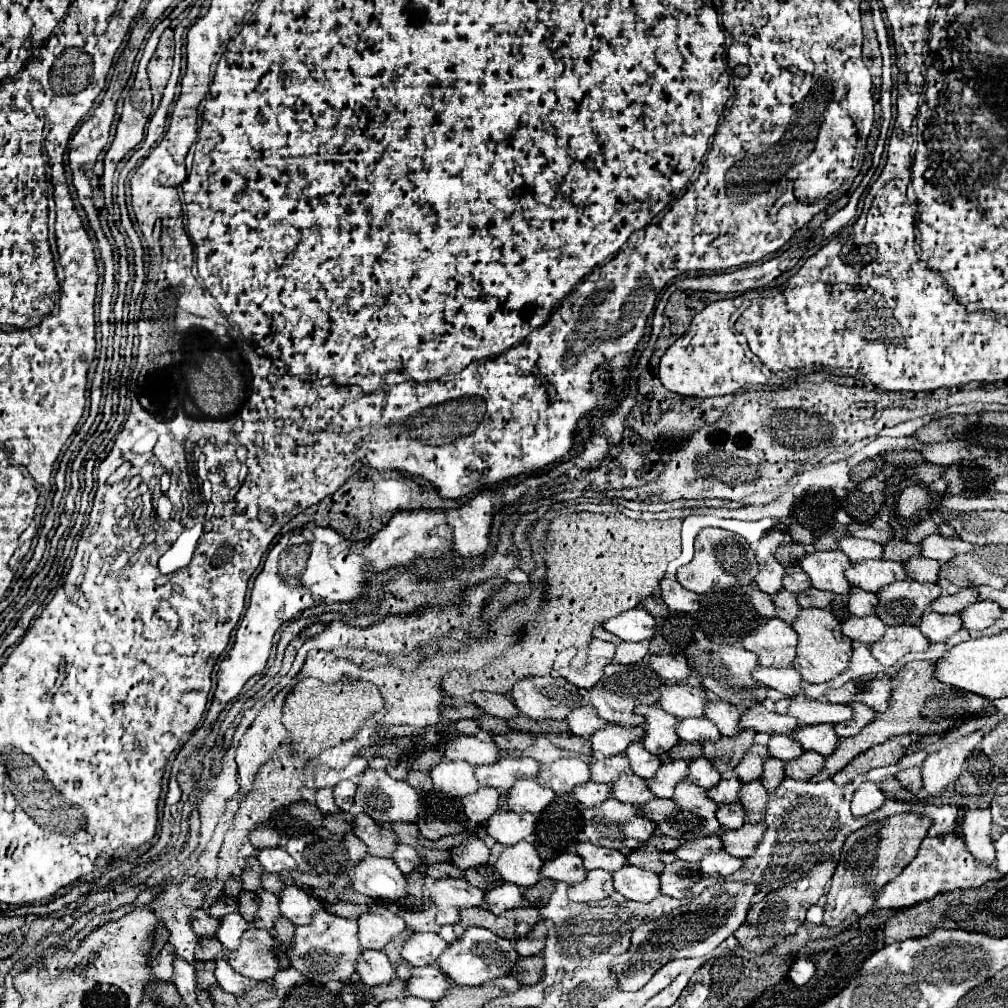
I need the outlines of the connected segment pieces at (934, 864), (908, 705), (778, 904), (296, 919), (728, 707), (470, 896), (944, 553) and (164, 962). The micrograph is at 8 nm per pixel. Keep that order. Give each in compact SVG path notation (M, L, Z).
M944 834L944 836L926 836L918 848L916 858L892 880L888 882L880 892L876 892L876 908L906 908L914 906L922 900L930 900L936 894L952 892L956 888L978 888L984 882L992 880L994 874L990 868L978 866L976 860L970 856L970 852L964 846L964 840L956 834Z
M914 660L914 662L904 664L900 668L900 672L892 678L890 708L882 714L876 714L874 722L868 724L860 734L856 734L852 738L842 738L836 752L826 758L822 774L816 776L814 780L820 782L820 780L826 780L826 778L832 778L848 762L852 762L858 754L866 752L868 748L882 744L890 736L944 734L944 732L948 732L948 730L952 730L960 724L982 718L988 712L990 700L986 700L984 696L976 696L974 692L960 692L960 688L948 688L948 684L940 684L940 680L936 680L934 666L936 664L932 664L928 660Z
M826 860L826 862L818 864L816 868L812 868L800 882L780 888L780 890L774 890L762 902L752 904L744 924L740 924L740 928L734 932L738 944L750 952L768 952L768 950L772 950L772 946L782 944L788 936L792 936L804 924L808 908L812 904L816 904L826 894L826 888L828 888L828 882L832 880L834 868L836 868L836 862Z
M284 886L280 894L280 912L288 920L292 920L296 926L304 926L312 922L312 900L310 896L298 888L298 886Z
M708 700L706 718L712 720L722 736L736 736L740 732L740 708L724 700Z
M444 878L430 886L430 896L438 906L436 924L456 924L460 920L460 908L482 906L484 890L472 886L462 878Z
M940 534L926 536L922 540L920 548L922 548L922 556L932 558L932 560L936 560L940 564L946 564L946 560L952 560L952 556L974 550L972 544L968 544L968 542L960 540L960 538L944 538Z
M166 948L160 950L160 954L154 958L152 966L154 966L154 976L156 980L164 980L164 982L170 982L174 978L174 958L176 954L168 952Z

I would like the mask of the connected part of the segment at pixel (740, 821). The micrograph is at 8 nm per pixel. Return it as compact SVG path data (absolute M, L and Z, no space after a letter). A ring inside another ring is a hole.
M726 804L726 806L718 808L716 818L720 820L720 824L722 824L726 830L742 828L742 826L748 822L746 812L744 812L744 806L742 806L742 804Z

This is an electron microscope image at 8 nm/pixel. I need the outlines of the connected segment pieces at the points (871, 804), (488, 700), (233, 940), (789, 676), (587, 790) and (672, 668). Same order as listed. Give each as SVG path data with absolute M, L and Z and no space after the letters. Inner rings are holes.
M864 782L856 790L852 798L852 814L854 818L864 818L874 810L880 810L884 806L884 794L880 792L878 784L874 782Z
M474 692L472 700L492 716L500 716L502 720L512 720L518 716L518 708L510 696L490 694L490 692Z
M232 912L220 920L220 928L216 938L222 942L226 950L236 950L240 946L240 936L248 930L248 922L238 912Z
M760 666L754 672L754 678L768 688L774 688L786 696L804 694L804 680L794 668L764 668Z
M586 782L586 784L580 784L578 788L574 788L574 796L576 796L576 800L580 800L586 806L596 806L596 804L602 804L604 800L612 798L612 786Z
M652 656L652 668L662 680L684 682L692 672L684 656Z

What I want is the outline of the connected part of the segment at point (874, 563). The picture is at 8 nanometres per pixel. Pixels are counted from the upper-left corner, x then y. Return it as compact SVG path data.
M866 560L860 564L852 564L846 570L846 576L852 586L858 586L866 592L880 592L880 588L908 578L900 562L888 560Z

